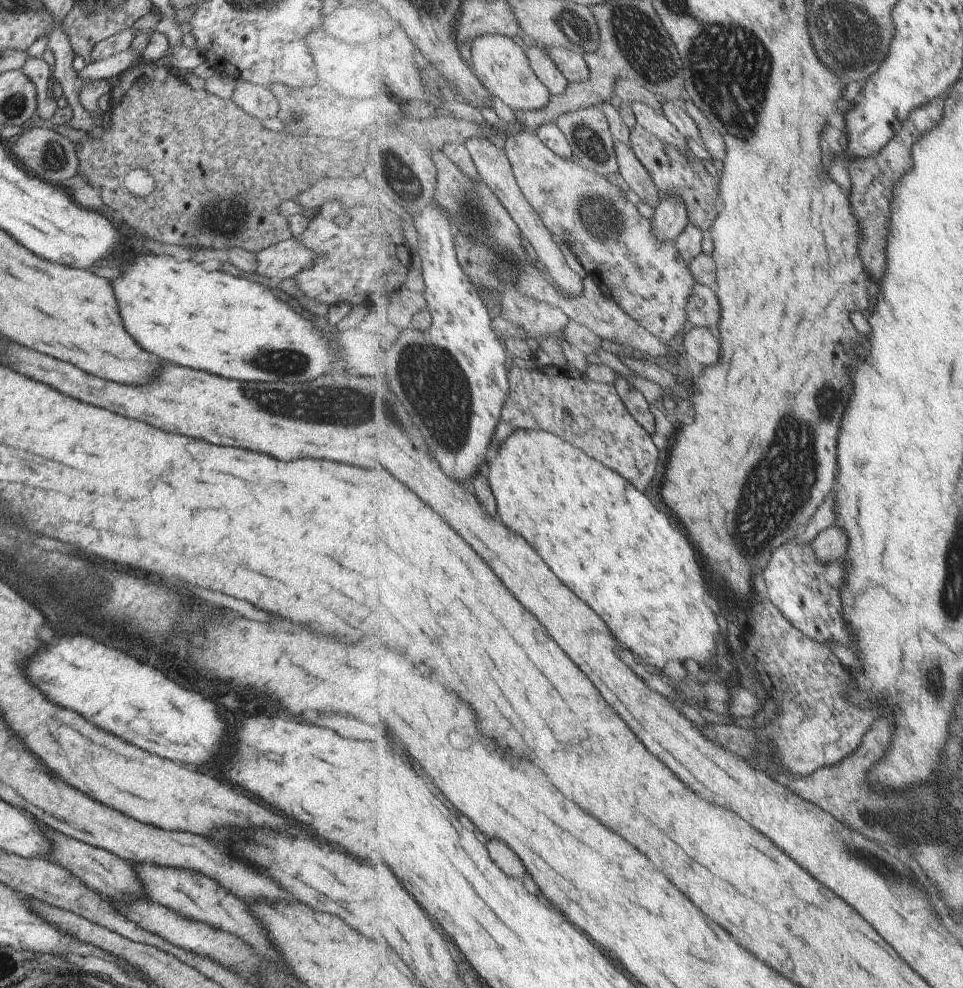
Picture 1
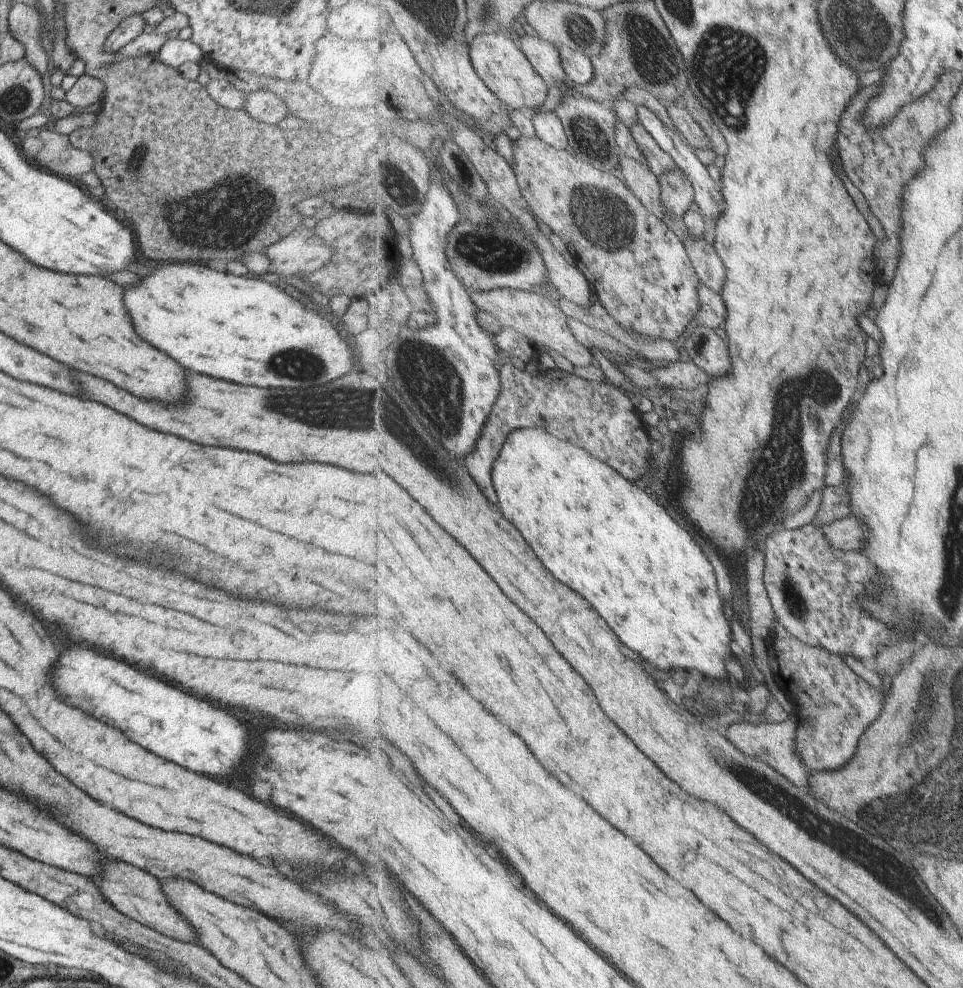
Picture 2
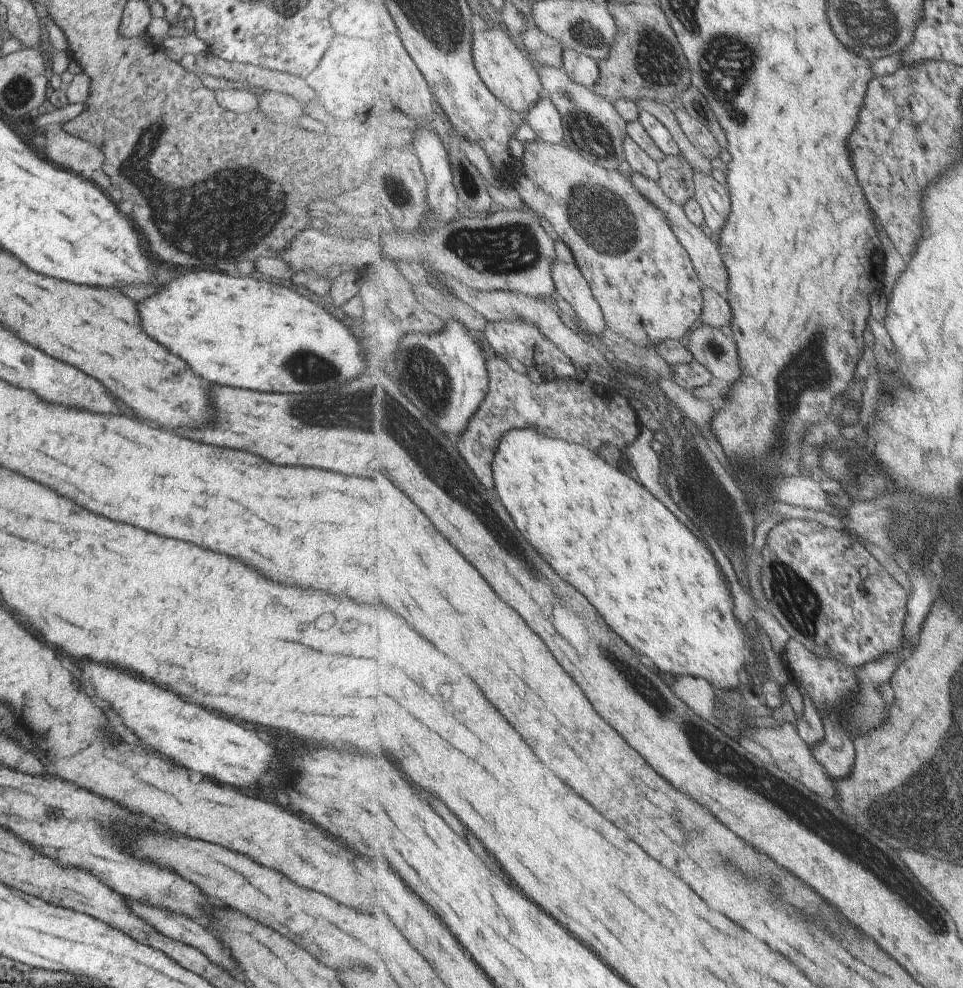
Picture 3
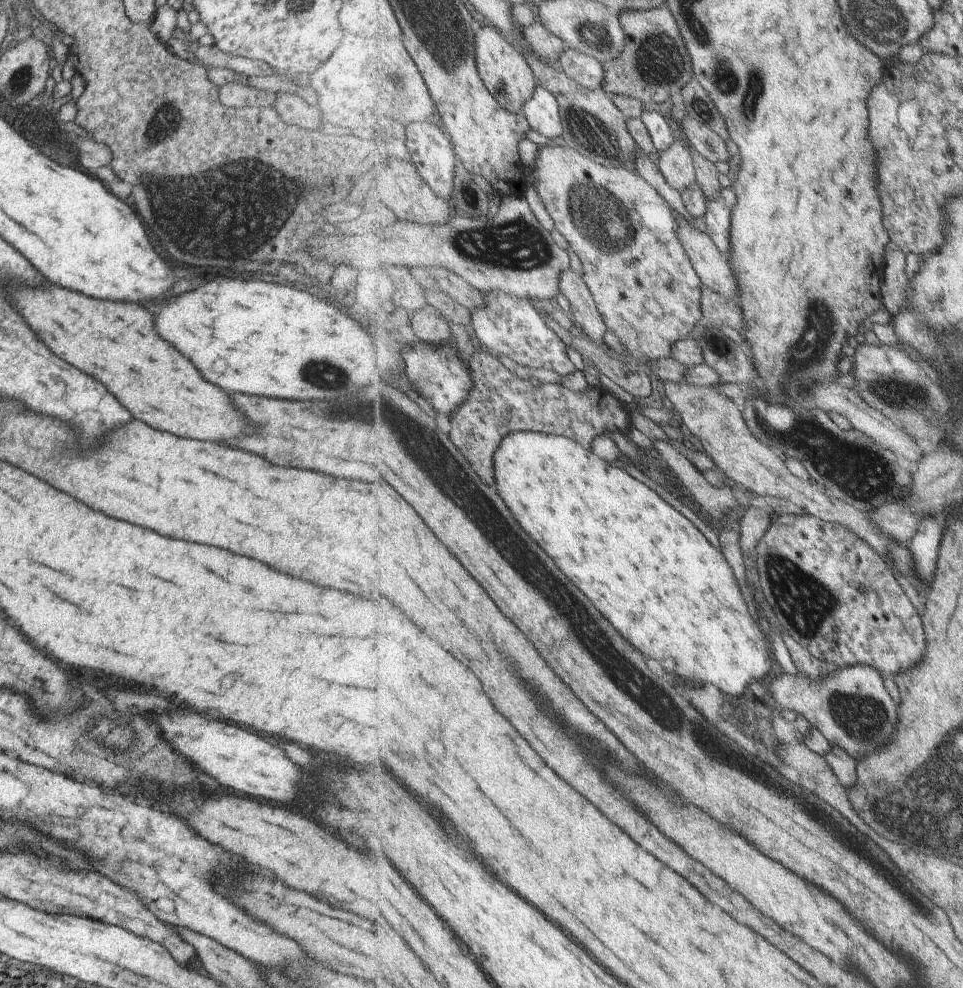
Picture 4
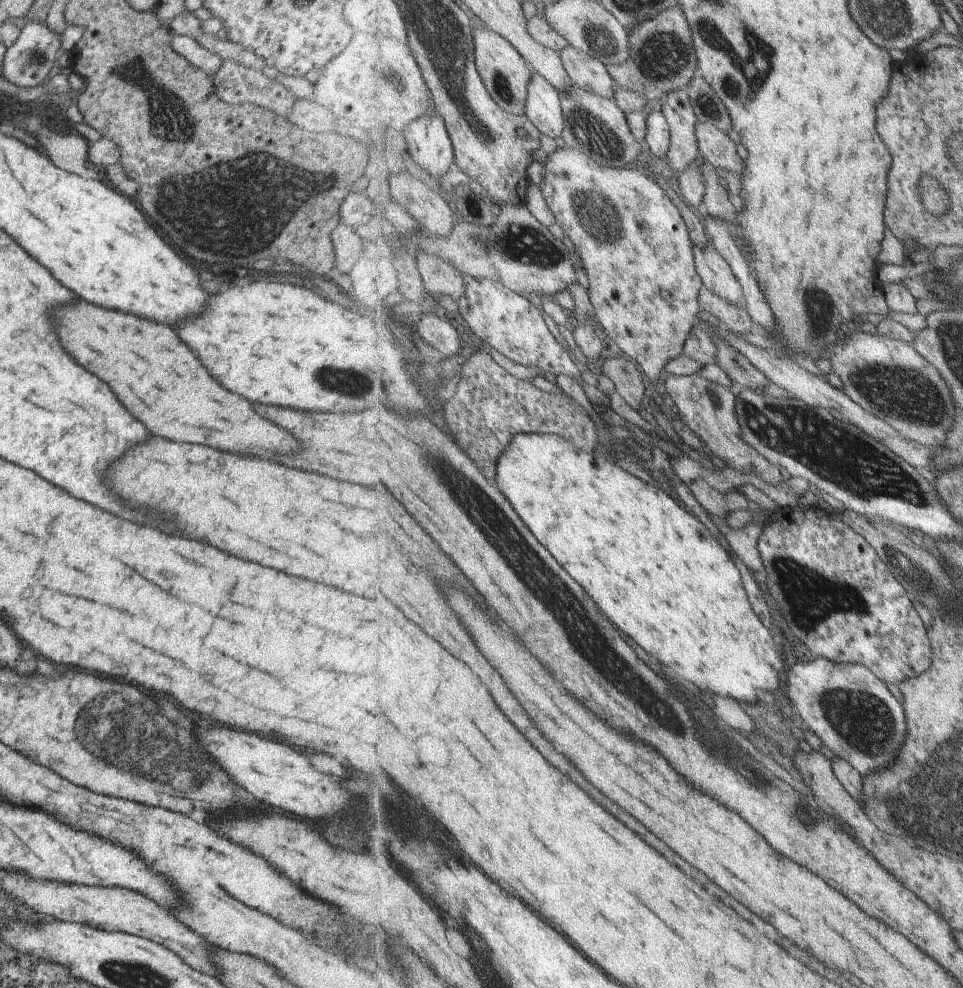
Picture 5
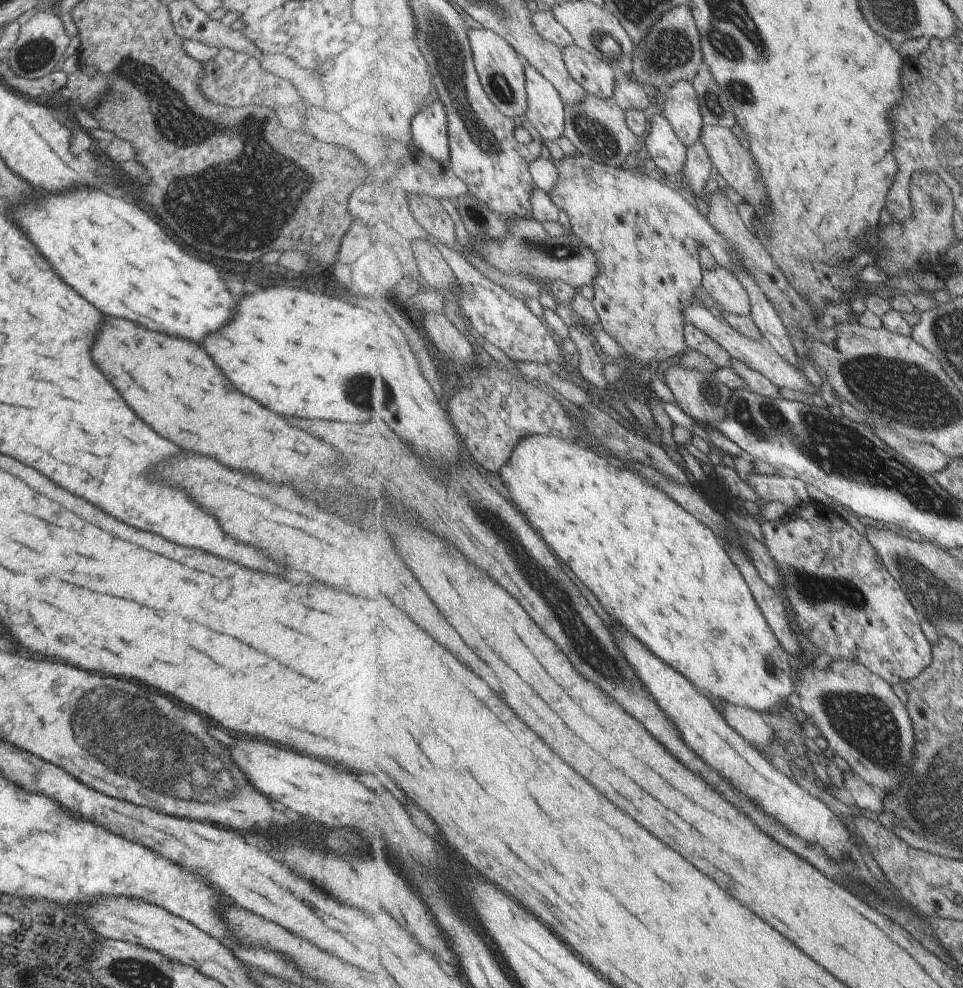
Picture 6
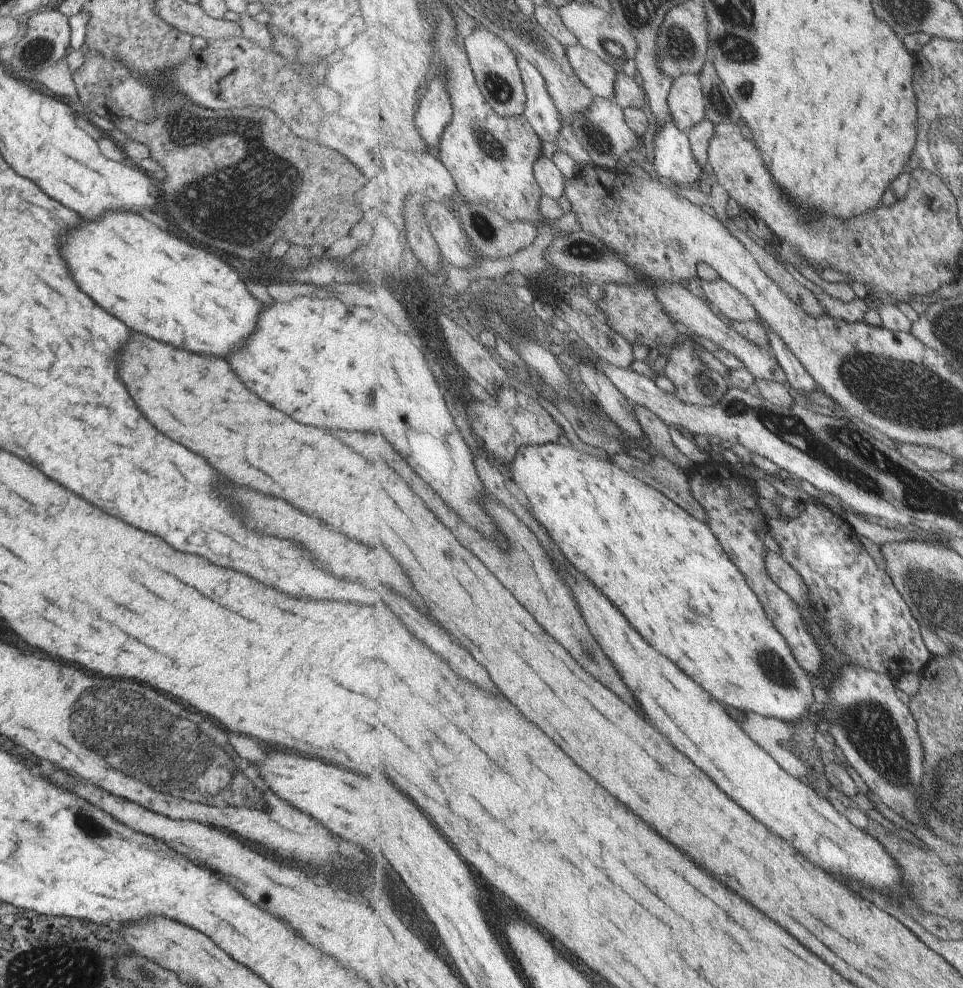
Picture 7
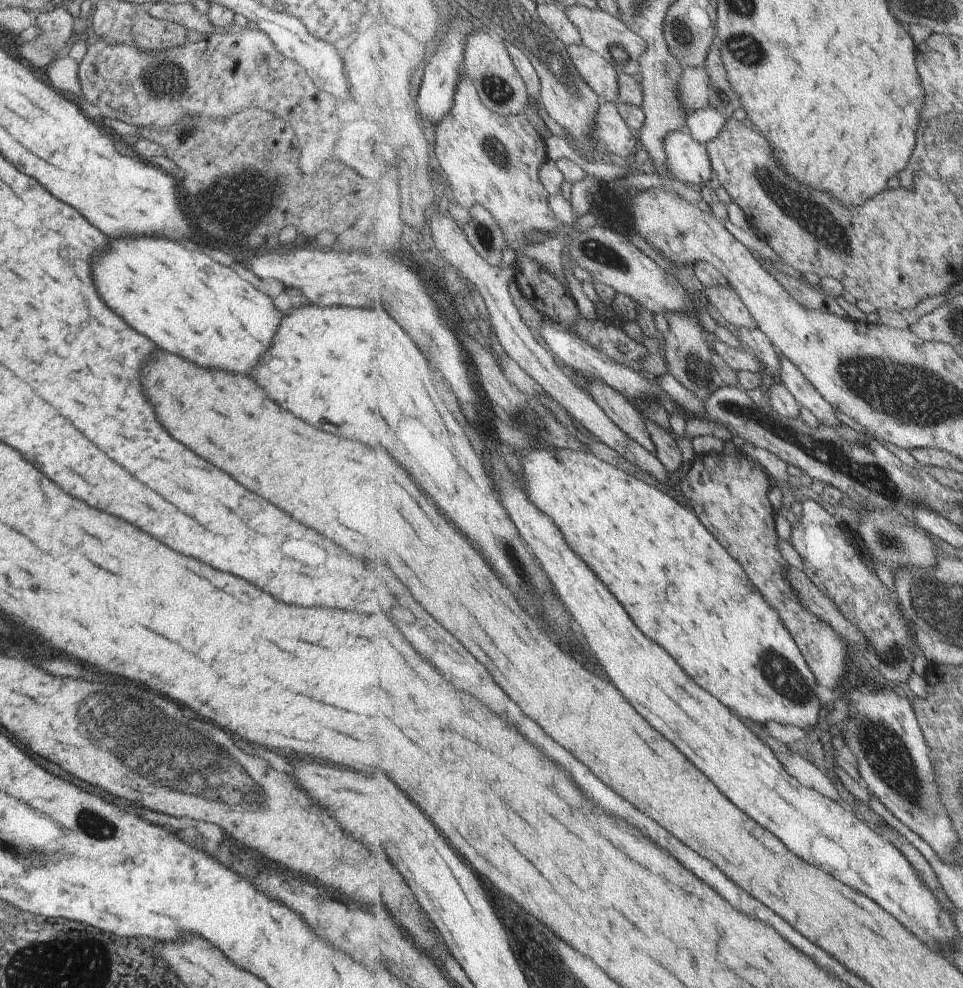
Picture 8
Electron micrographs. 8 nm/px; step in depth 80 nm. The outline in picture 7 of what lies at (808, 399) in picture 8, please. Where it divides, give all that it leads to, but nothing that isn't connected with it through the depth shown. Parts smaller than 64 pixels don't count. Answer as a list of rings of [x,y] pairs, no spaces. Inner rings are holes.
[[[766,328],[771,340],[772,353],[779,360],[779,366],[785,370],[788,377],[787,385],[799,394],[815,391],[816,381],[806,370],[804,363],[793,353],[793,350],[775,334],[772,328]]]

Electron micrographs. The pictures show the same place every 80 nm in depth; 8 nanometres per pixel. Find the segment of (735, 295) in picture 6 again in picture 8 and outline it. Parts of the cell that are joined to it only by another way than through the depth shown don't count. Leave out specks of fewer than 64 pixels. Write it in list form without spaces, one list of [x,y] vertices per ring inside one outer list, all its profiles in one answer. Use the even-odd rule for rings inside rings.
[[[731,285],[706,287],[705,294],[707,295],[707,300],[731,326],[735,326],[737,329],[758,326],[749,307]]]

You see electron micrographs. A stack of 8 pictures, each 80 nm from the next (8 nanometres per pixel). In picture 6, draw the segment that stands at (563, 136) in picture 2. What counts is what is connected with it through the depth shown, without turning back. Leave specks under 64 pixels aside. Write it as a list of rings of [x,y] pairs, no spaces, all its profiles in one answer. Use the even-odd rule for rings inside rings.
[[[525,62],[529,121],[539,130],[543,140],[557,141],[566,132],[566,113],[563,100],[553,84]]]

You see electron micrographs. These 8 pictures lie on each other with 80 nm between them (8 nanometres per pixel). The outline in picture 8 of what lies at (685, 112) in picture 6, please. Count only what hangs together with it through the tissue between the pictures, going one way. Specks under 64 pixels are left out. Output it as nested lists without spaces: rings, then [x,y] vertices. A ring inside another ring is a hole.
[[[705,66],[685,68],[680,80],[680,103],[686,114],[705,109],[709,104],[709,76]]]

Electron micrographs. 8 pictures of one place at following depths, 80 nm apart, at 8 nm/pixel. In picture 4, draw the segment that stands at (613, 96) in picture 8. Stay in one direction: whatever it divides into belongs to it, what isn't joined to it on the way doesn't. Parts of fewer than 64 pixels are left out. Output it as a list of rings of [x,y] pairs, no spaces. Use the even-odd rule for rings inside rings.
[[[566,49],[558,59],[559,67],[568,74],[571,82],[589,88],[602,88],[604,85],[604,67],[598,59],[573,49]]]

